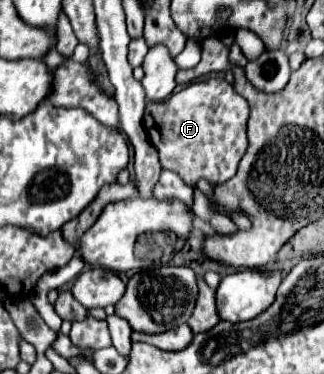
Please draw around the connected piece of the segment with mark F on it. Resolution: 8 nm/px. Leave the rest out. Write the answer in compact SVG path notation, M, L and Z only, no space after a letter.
M226 79L194 81L184 89L180 89L178 93L174 93L172 97L168 97L166 101L146 103L144 109L144 127L148 131L152 145L160 155L160 165L164 169L176 171L188 185L196 185L198 179L222 183L236 175L238 163L248 149L246 121L248 121L248 103L234 91L234 87Z

